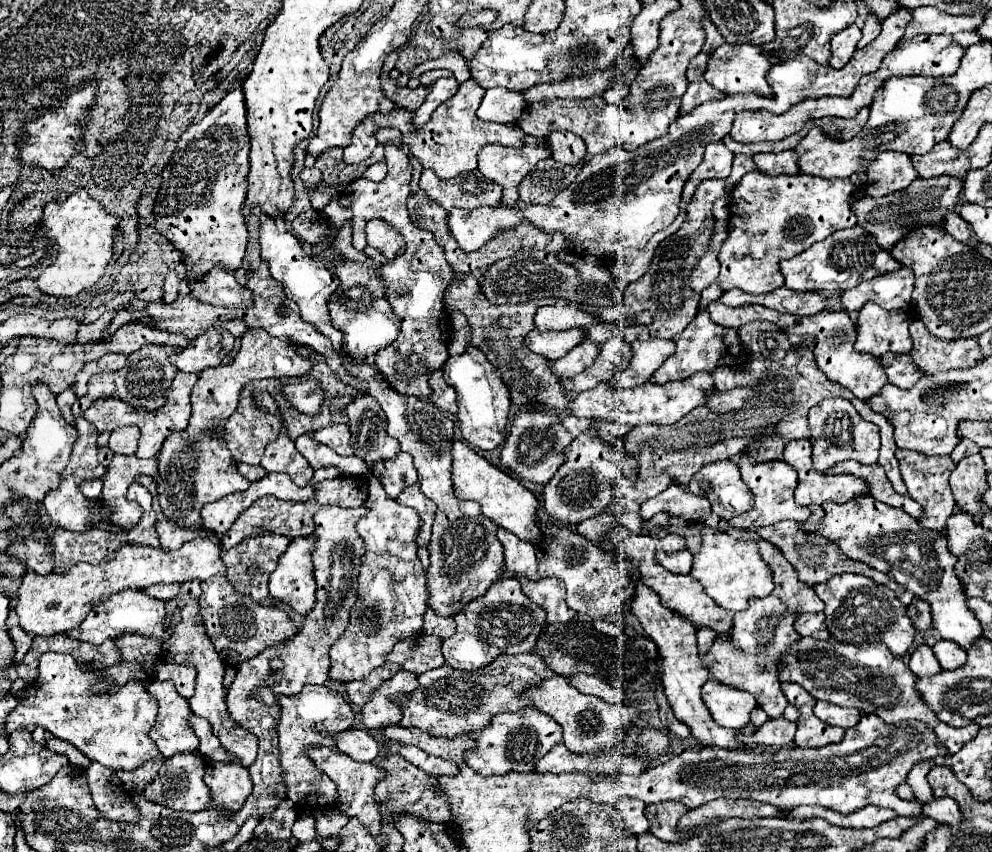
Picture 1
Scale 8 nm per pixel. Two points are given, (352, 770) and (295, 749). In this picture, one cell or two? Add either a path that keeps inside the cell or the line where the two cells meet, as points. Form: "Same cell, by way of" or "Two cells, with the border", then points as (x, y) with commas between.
Two cells, with the border (335, 807), (338, 797), (337, 786), (325, 773), (315, 767), (311, 758), (306, 754), (306, 750), (316, 746), (325, 746), (337, 750)

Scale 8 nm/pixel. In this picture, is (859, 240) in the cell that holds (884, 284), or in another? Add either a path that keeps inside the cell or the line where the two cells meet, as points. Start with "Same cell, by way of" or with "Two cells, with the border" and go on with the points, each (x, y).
Two cells, with the border (842, 292), (853, 289), (859, 283), (864, 283), (879, 275), (898, 271), (904, 266)

